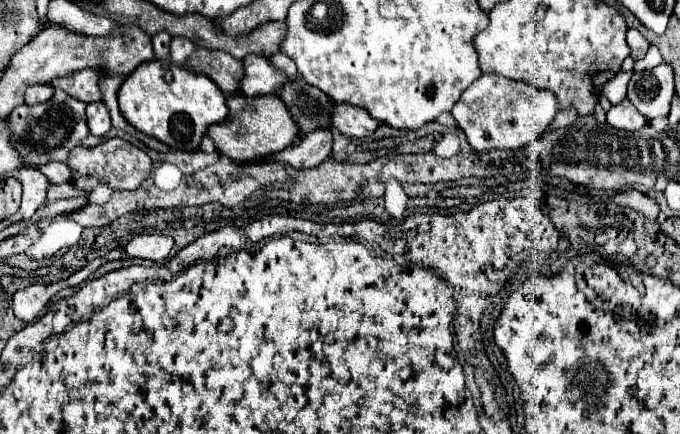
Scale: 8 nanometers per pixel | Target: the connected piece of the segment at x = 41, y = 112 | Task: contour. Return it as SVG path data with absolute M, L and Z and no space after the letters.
M55 90L49 102L37 106L27 106L27 104L17 106L11 112L9 120L13 130L13 146L21 152L21 156L25 156L25 162L29 166L47 164L51 160L65 162L69 152L77 144L81 144L83 138L89 134L85 118L85 102L79 102L61 90Z

